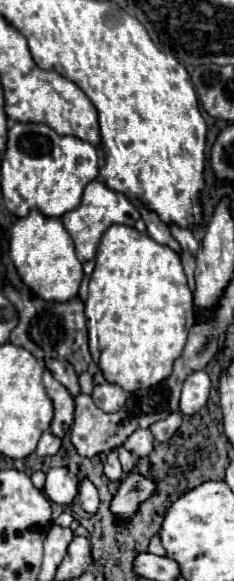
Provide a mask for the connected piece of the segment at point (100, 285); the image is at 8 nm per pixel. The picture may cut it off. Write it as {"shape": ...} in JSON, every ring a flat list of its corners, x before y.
{"shape":[[114,224,110,226,102,240,100,240,100,246,98,246,98,254,96,254,96,268,90,276,90,282,88,282,88,300,86,300,86,326,88,326,88,338,90,338,90,354,94,358,94,362,100,366,104,378,112,384,118,384,122,386,126,392,134,392,134,390,140,390,140,388,150,388,150,386,156,386,158,382,166,380,170,376,170,370,172,370,172,364,174,360,182,354,182,348,186,344,186,336,188,336,188,328,192,324,192,292,190,288,186,286,186,276,184,276,184,270,182,270,182,262,178,258,178,254,174,250,170,250,168,246,162,246,158,242,154,242,146,232,138,232,136,228,132,226,122,226,122,224]]}

